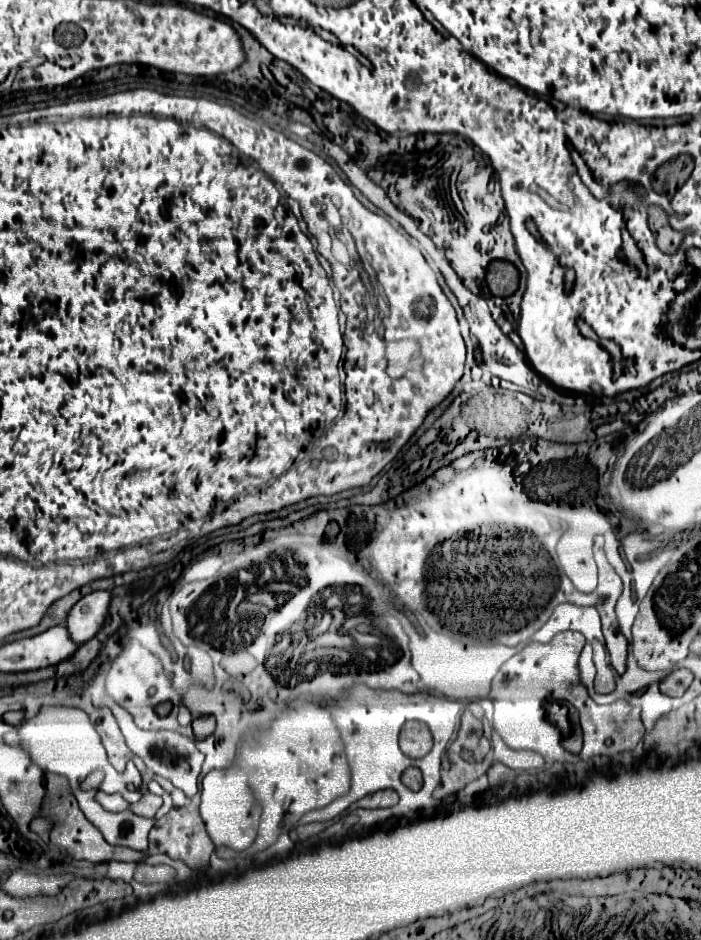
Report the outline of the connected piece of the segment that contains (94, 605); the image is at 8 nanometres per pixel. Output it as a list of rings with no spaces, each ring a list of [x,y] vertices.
[[[96,590],[84,596],[66,618],[66,628],[78,644],[92,640],[106,622],[112,594],[108,590]]]

